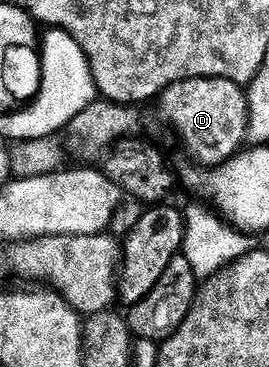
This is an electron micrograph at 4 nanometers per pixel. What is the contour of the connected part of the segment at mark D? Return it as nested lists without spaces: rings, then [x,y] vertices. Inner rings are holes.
[[[198,77],[171,83],[158,96],[160,115],[176,130],[180,143],[201,168],[227,162],[245,146],[248,137],[248,107],[245,88],[222,77]]]

